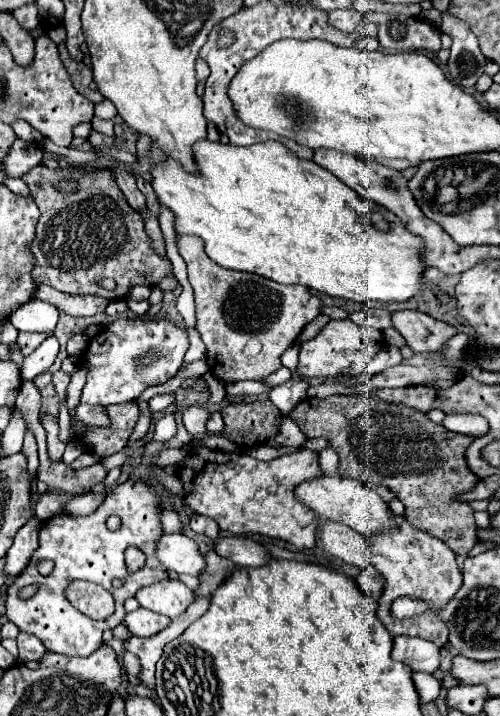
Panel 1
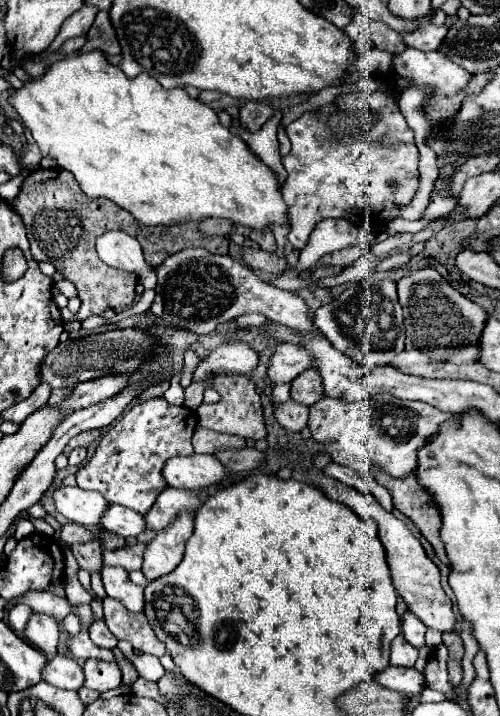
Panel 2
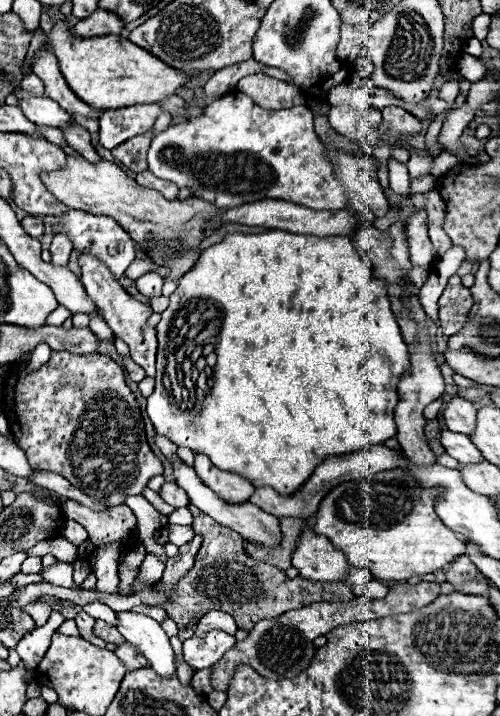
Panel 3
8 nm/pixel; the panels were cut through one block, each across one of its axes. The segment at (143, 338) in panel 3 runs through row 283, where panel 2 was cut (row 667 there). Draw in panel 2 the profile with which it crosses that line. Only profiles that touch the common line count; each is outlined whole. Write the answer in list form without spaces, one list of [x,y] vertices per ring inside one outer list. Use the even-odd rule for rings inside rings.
[[[86,660],[84,664],[84,686],[90,690],[106,692],[122,684],[122,674],[118,664],[108,664],[104,660]]]

